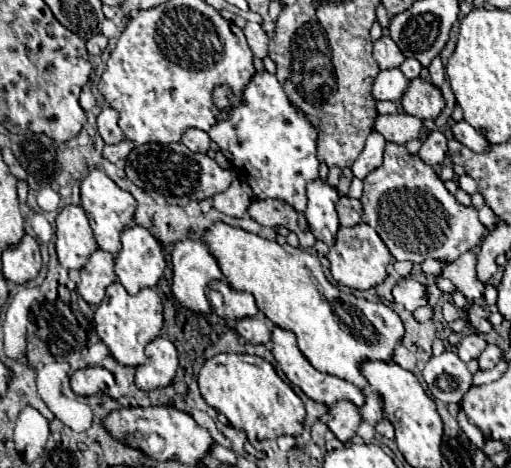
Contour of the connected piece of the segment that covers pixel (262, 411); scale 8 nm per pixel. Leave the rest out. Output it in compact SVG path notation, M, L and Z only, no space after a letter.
M218 354L200 370L198 386L204 400L228 418L234 428L248 434L248 440L276 440L280 436L300 436L304 428L304 404L294 390L276 374L270 362L248 354Z

